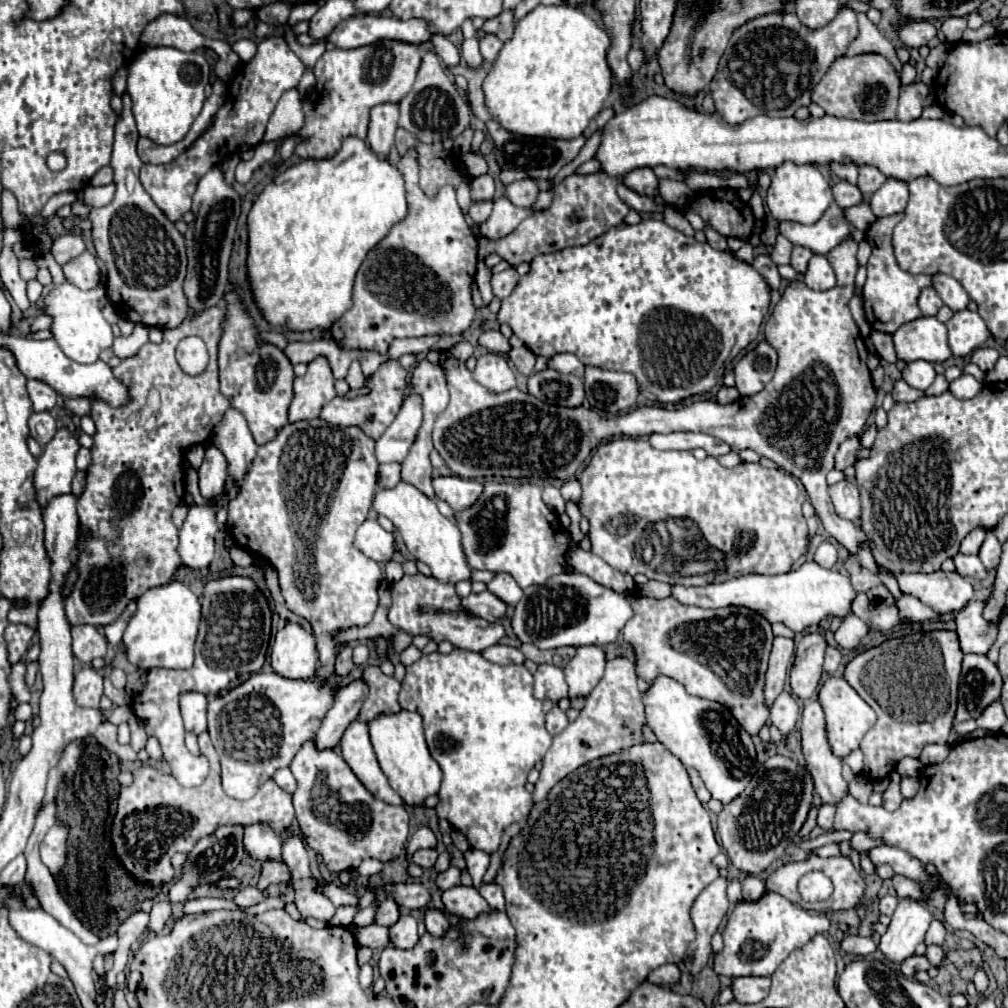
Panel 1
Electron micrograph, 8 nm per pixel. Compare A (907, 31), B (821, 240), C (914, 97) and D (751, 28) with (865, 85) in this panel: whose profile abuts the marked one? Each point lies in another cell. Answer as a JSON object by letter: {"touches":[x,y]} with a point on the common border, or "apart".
{"A":"apart","B":"apart","C":{"touches":[898,102]},"D":{"touches":[823,76]}}

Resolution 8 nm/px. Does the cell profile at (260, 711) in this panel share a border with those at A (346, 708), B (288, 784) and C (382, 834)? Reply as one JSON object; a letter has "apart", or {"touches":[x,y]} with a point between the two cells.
{"A":{"touches":[327,712]},"B":{"touches":[279,769]},"C":{"touches":[298,751]}}

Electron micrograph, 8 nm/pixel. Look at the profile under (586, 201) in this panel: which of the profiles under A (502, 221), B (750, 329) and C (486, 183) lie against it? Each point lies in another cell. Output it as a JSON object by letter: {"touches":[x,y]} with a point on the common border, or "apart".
{"A":{"touches":[509,232]},"B":{"touches":[576,245]},"C":"apart"}

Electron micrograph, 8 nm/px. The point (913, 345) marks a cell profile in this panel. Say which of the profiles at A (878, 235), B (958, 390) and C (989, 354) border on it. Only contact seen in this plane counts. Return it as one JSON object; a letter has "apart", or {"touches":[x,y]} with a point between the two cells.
{"A":{"touches":[906,323]},"B":"apart","C":"apart"}

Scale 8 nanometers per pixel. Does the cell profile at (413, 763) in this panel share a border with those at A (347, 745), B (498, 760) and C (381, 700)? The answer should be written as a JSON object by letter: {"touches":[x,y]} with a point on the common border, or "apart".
{"A":{"touches":[381,767]},"B":{"touches":[427,745]},"C":{"touches":[384,714]}}

